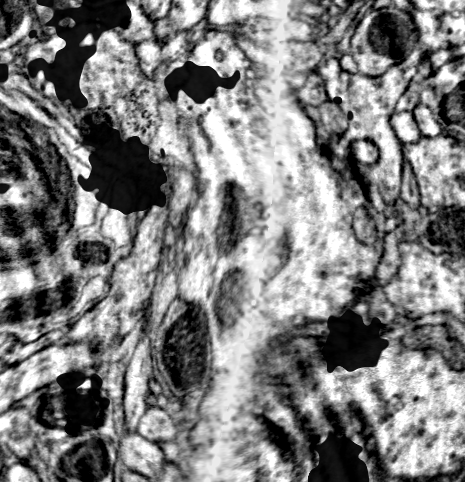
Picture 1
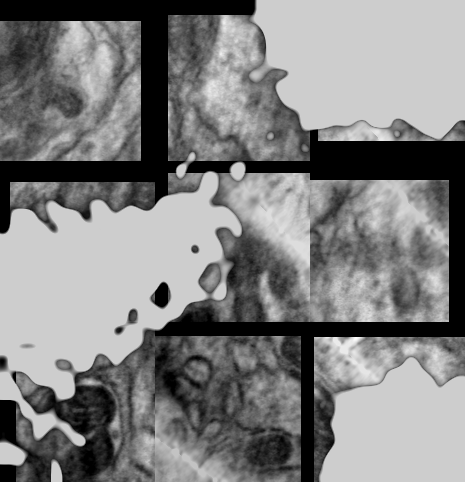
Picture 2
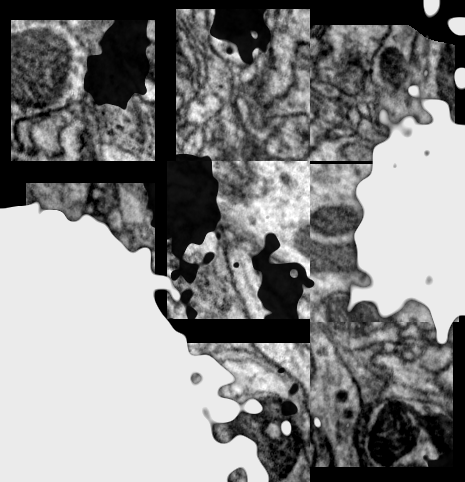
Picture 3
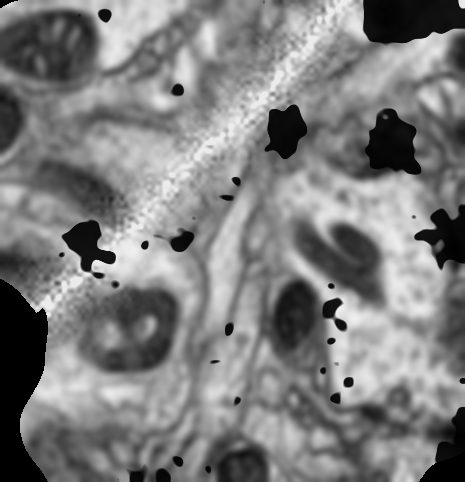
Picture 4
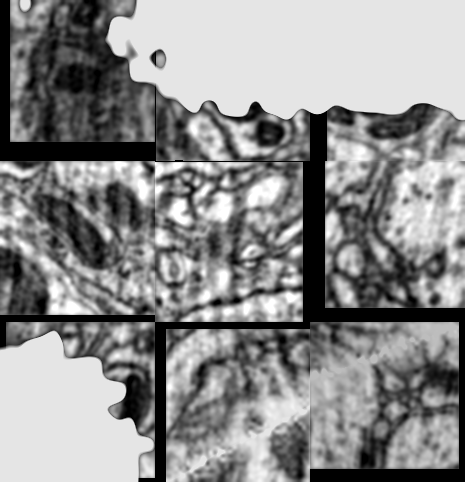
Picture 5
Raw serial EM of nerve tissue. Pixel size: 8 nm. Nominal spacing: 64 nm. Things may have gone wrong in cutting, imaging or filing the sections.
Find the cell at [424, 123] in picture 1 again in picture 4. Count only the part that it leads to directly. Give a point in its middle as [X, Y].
[459, 98]

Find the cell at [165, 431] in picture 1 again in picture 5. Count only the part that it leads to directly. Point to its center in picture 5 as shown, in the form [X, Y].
[349, 257]

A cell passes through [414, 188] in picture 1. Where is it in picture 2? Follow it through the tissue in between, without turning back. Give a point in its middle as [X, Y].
[232, 400]

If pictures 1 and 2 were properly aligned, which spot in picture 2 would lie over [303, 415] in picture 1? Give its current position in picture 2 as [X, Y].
[275, 156]

